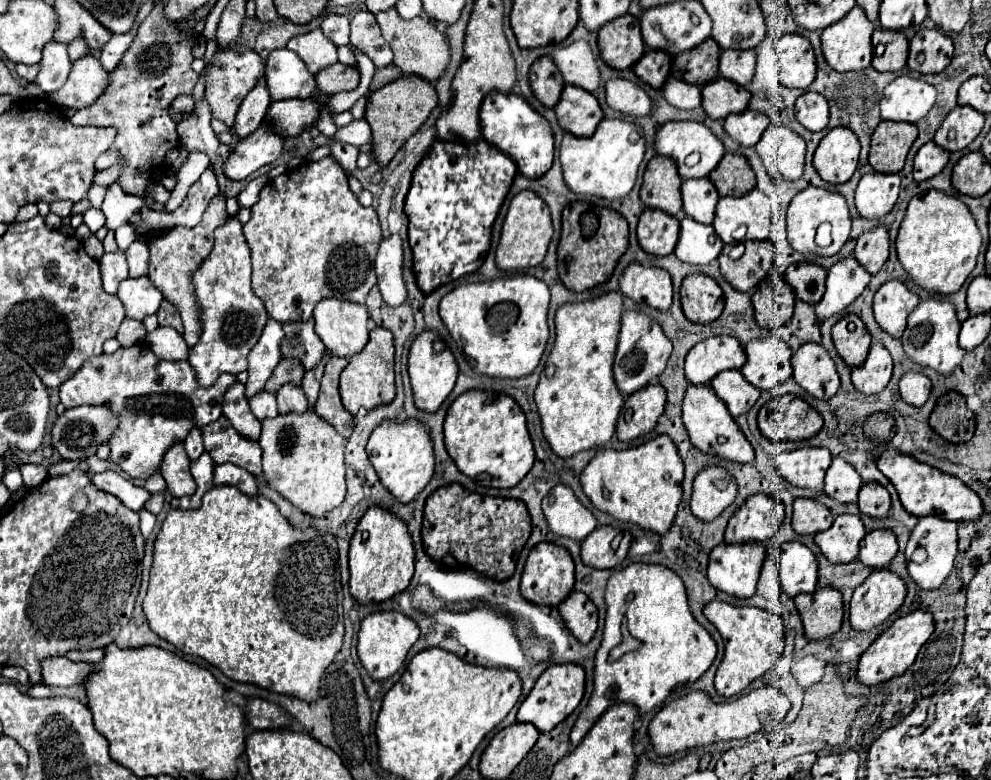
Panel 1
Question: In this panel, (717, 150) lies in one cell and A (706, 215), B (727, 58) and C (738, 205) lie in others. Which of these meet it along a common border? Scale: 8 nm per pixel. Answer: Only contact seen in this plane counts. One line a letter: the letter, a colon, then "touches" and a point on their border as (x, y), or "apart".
A: touches (695, 179)
B: apart
C: apart

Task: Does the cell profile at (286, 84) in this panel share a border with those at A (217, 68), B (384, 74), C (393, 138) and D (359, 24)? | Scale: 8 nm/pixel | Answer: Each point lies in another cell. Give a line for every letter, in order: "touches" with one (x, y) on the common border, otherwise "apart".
A: touches (264, 69)
B: apart
C: apart
D: apart

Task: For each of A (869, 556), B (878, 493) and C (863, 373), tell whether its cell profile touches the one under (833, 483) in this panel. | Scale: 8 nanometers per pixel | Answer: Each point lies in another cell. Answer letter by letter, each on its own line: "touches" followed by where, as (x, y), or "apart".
A: apart
B: touches (859, 492)
C: apart

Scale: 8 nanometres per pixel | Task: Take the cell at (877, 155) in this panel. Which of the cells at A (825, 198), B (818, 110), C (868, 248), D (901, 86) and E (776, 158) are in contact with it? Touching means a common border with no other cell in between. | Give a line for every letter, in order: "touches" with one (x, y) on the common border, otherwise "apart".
A: apart
B: apart
C: apart
D: touches (898, 121)
E: apart

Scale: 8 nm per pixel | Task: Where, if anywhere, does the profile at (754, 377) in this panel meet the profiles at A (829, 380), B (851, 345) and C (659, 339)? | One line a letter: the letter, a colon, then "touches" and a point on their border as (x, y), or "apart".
A: touches (790, 365)
B: apart
C: apart

